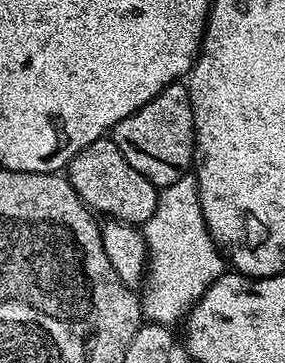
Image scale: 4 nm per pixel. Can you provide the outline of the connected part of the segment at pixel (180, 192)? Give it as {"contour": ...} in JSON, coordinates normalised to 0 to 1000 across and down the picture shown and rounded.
{"contour":[[[653,482],[561,523],[544,592],[516,603],[502,639],[523,766],[509,774],[509,807],[491,810],[495,857],[512,887],[607,901],[621,882],[625,893],[660,865],[681,835],[761,777],[796,741],[793,711],[747,667],[747,650],[733,642],[726,614],[712,603],[688,485]]]}

